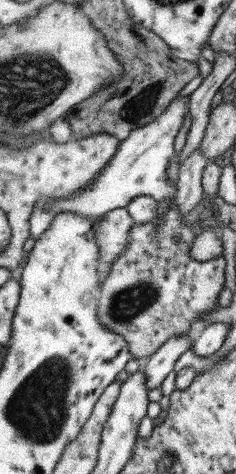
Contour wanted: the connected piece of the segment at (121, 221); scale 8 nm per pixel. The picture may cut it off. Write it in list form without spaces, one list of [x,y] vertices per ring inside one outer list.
[[[125,208],[114,209],[98,222],[96,243],[100,247],[100,273],[106,275],[111,271],[114,260],[120,252],[126,251],[129,244],[129,231],[134,222]]]

